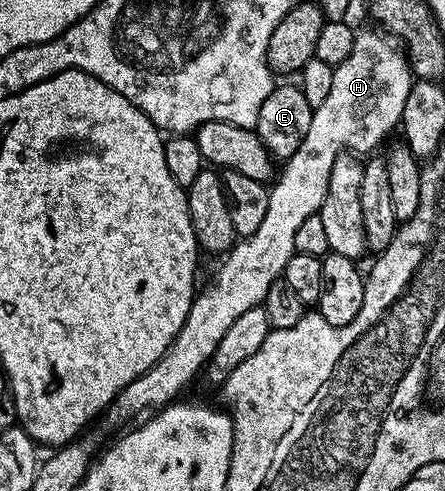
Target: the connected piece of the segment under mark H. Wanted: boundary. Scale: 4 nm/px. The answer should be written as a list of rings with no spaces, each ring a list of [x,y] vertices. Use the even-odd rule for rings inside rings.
[[[359,29],[348,60],[334,67],[328,97],[324,104],[314,107],[312,124],[308,124],[300,148],[285,159],[283,166],[286,167],[283,170],[281,167],[276,181],[269,187],[268,209],[260,228],[256,228],[252,236],[238,238],[225,255],[226,263],[215,272],[206,290],[195,293],[184,328],[176,332],[176,340],[172,340],[168,352],[164,352],[164,356],[144,372],[144,376],[132,380],[128,388],[114,397],[108,407],[112,421],[133,423],[169,406],[197,374],[199,377],[205,371],[206,363],[212,352],[216,352],[216,344],[224,332],[228,332],[228,328],[232,328],[234,321],[248,312],[248,308],[263,305],[268,288],[282,278],[288,260],[292,260],[296,252],[296,231],[308,216],[318,213],[324,204],[324,196],[328,196],[328,178],[332,176],[336,159],[347,152],[369,155],[374,152],[369,150],[376,149],[393,130],[395,133],[399,129],[412,71],[403,47],[393,37],[374,30]]]

